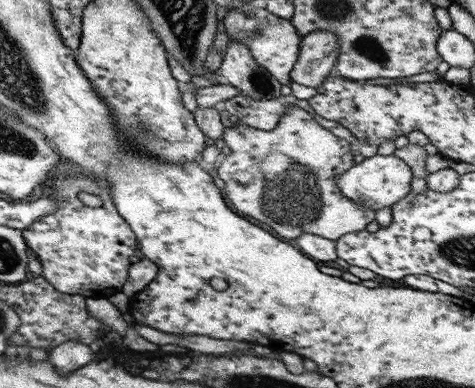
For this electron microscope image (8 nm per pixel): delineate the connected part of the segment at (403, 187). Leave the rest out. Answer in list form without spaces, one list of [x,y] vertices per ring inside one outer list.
[[[374,154],[364,158],[360,163],[352,164],[339,176],[336,176],[335,185],[338,192],[346,200],[355,205],[365,206],[375,213],[385,208],[392,208],[400,199],[410,192],[412,173],[410,167],[399,157],[391,155]]]

